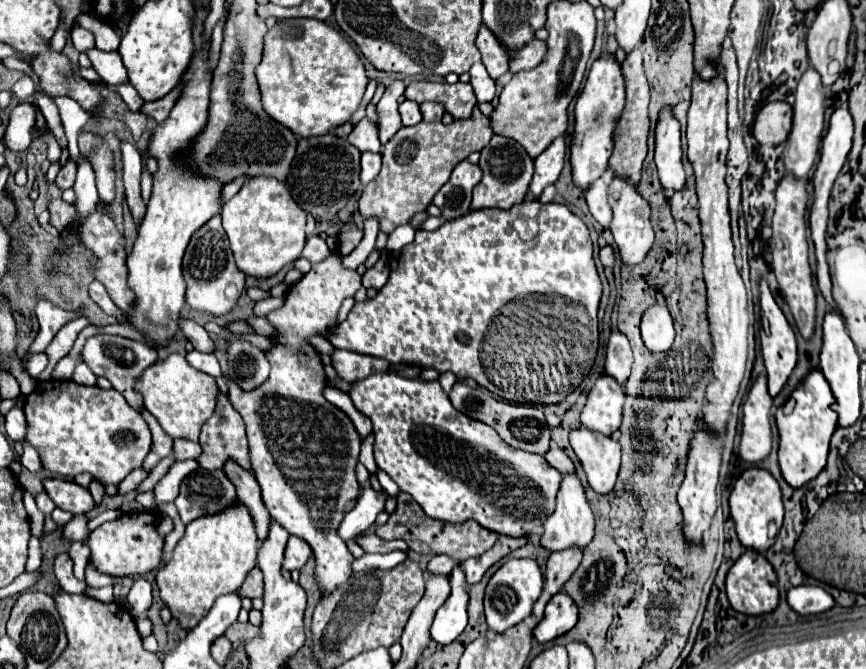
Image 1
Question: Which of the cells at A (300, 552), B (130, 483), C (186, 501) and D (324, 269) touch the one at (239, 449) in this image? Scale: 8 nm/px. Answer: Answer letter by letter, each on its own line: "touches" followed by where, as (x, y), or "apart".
A: apart
B: apart
C: touches (210, 470)
D: touches (245, 430)

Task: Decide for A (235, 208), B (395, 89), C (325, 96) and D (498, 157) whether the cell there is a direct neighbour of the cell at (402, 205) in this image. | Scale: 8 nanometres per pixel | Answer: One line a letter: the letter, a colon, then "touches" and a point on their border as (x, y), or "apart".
A: apart
B: touches (392, 136)
C: apart
D: touches (488, 143)

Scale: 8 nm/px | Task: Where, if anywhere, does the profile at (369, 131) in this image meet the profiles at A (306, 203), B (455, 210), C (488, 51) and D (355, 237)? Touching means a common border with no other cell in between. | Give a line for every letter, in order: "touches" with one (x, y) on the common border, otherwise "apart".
A: touches (353, 144)
B: apart
C: apart
D: apart

